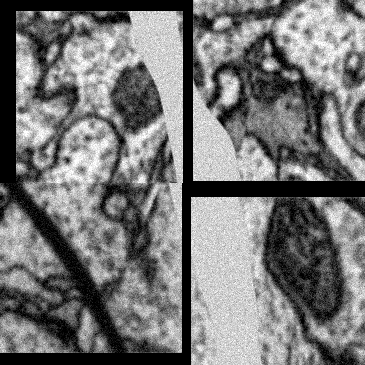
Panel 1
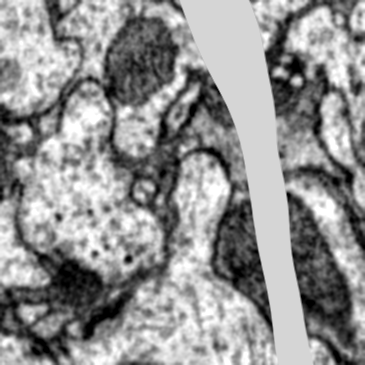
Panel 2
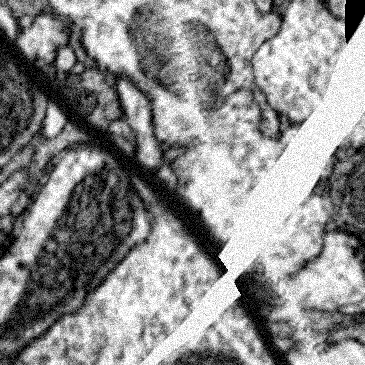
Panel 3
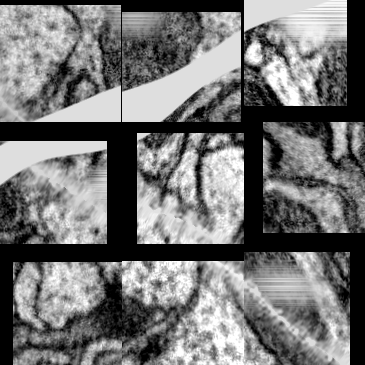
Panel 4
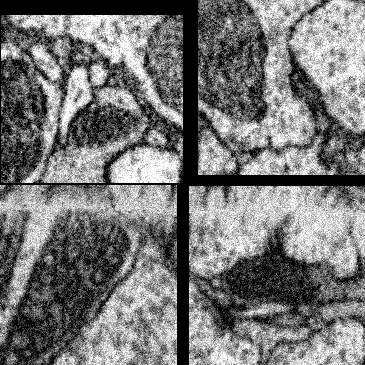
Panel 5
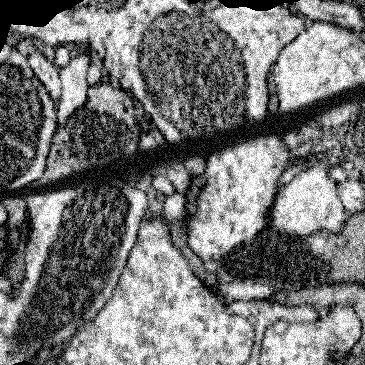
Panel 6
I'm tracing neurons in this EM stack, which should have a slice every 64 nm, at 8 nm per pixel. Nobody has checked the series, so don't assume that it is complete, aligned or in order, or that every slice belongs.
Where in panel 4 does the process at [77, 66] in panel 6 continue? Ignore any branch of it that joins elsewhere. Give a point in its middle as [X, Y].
[277, 76]

